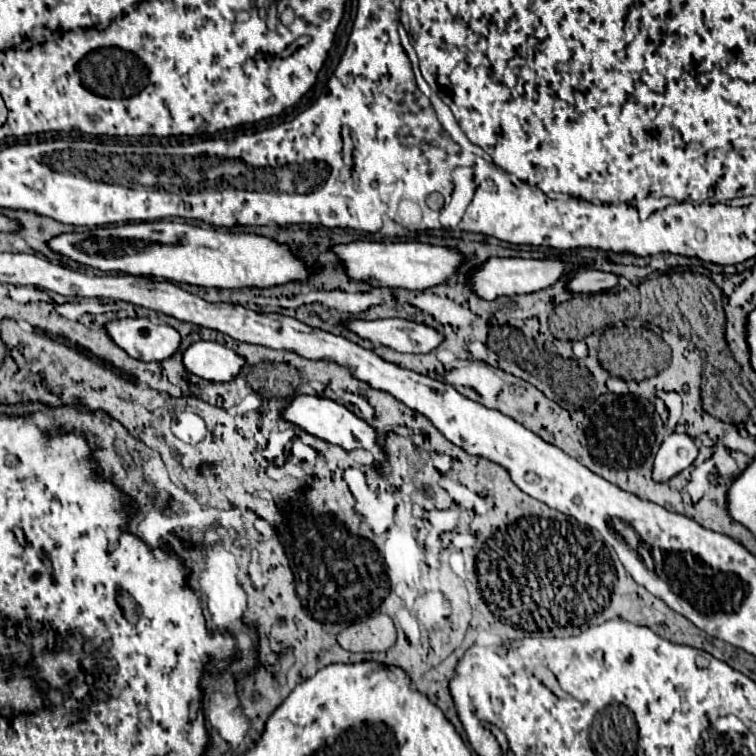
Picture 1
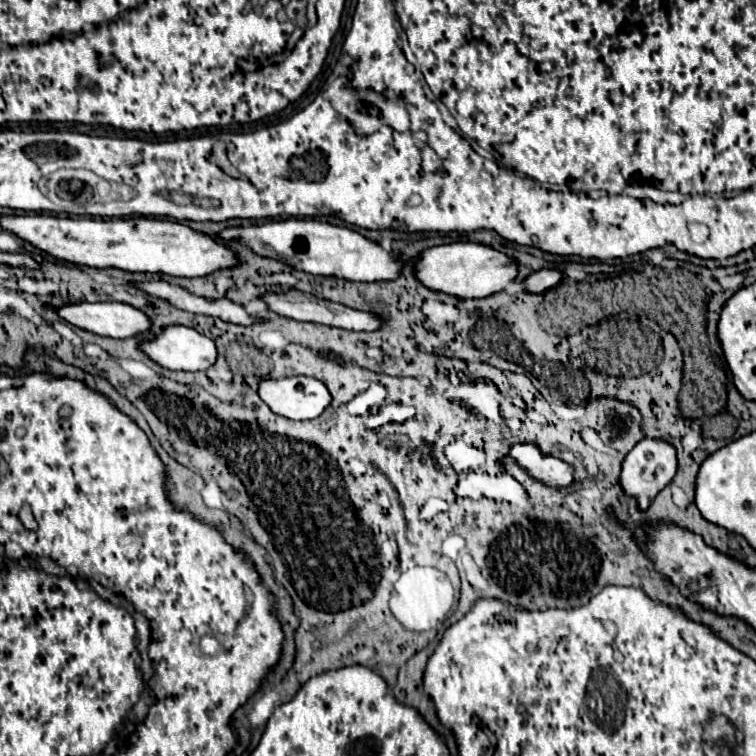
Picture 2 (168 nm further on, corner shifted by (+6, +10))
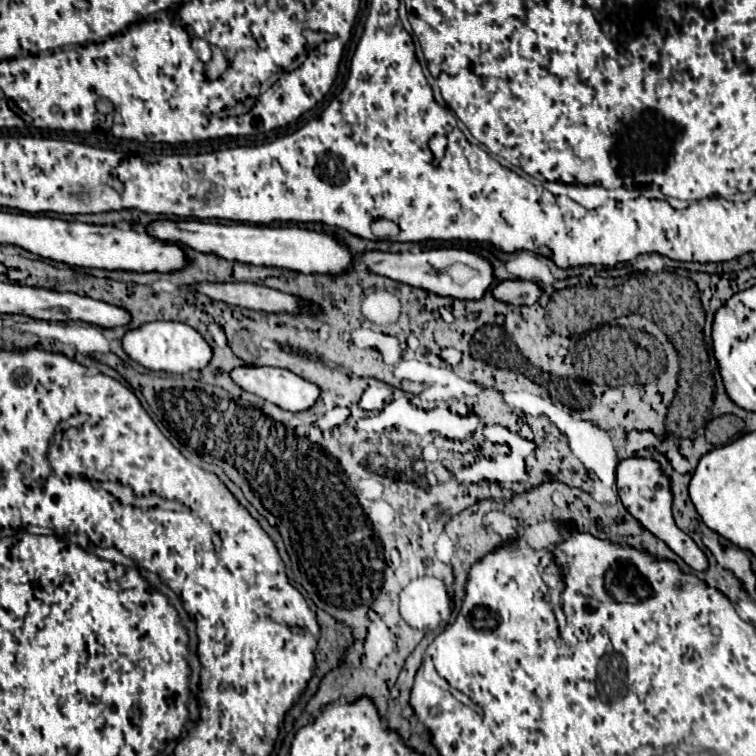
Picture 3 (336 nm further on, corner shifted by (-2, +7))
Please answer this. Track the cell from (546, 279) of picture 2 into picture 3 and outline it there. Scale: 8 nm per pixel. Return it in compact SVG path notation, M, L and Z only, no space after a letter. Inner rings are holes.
M500 281L492 287L492 297L502 301L502 303L510 303L510 305L534 305L538 301L538 297L542 295L542 289L530 281Z

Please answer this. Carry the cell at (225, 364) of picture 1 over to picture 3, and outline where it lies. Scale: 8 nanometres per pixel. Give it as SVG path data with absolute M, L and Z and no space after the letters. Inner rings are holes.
M152 321L136 329L128 329L122 337L122 349L146 369L166 371L166 373L198 371L198 369L204 369L212 359L210 345L196 329L188 327L186 323L172 323L172 321Z

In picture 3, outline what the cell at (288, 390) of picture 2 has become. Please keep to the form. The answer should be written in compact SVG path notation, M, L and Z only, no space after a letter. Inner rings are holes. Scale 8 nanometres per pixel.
M242 365L242 367L234 367L230 371L230 379L242 387L244 391L248 393L254 393L286 411L292 411L292 413L298 413L298 411L304 411L304 409L310 409L316 399L320 397L320 389L316 385L312 385L310 381L294 375L292 371L288 369L280 369L280 367L254 367L254 365Z

